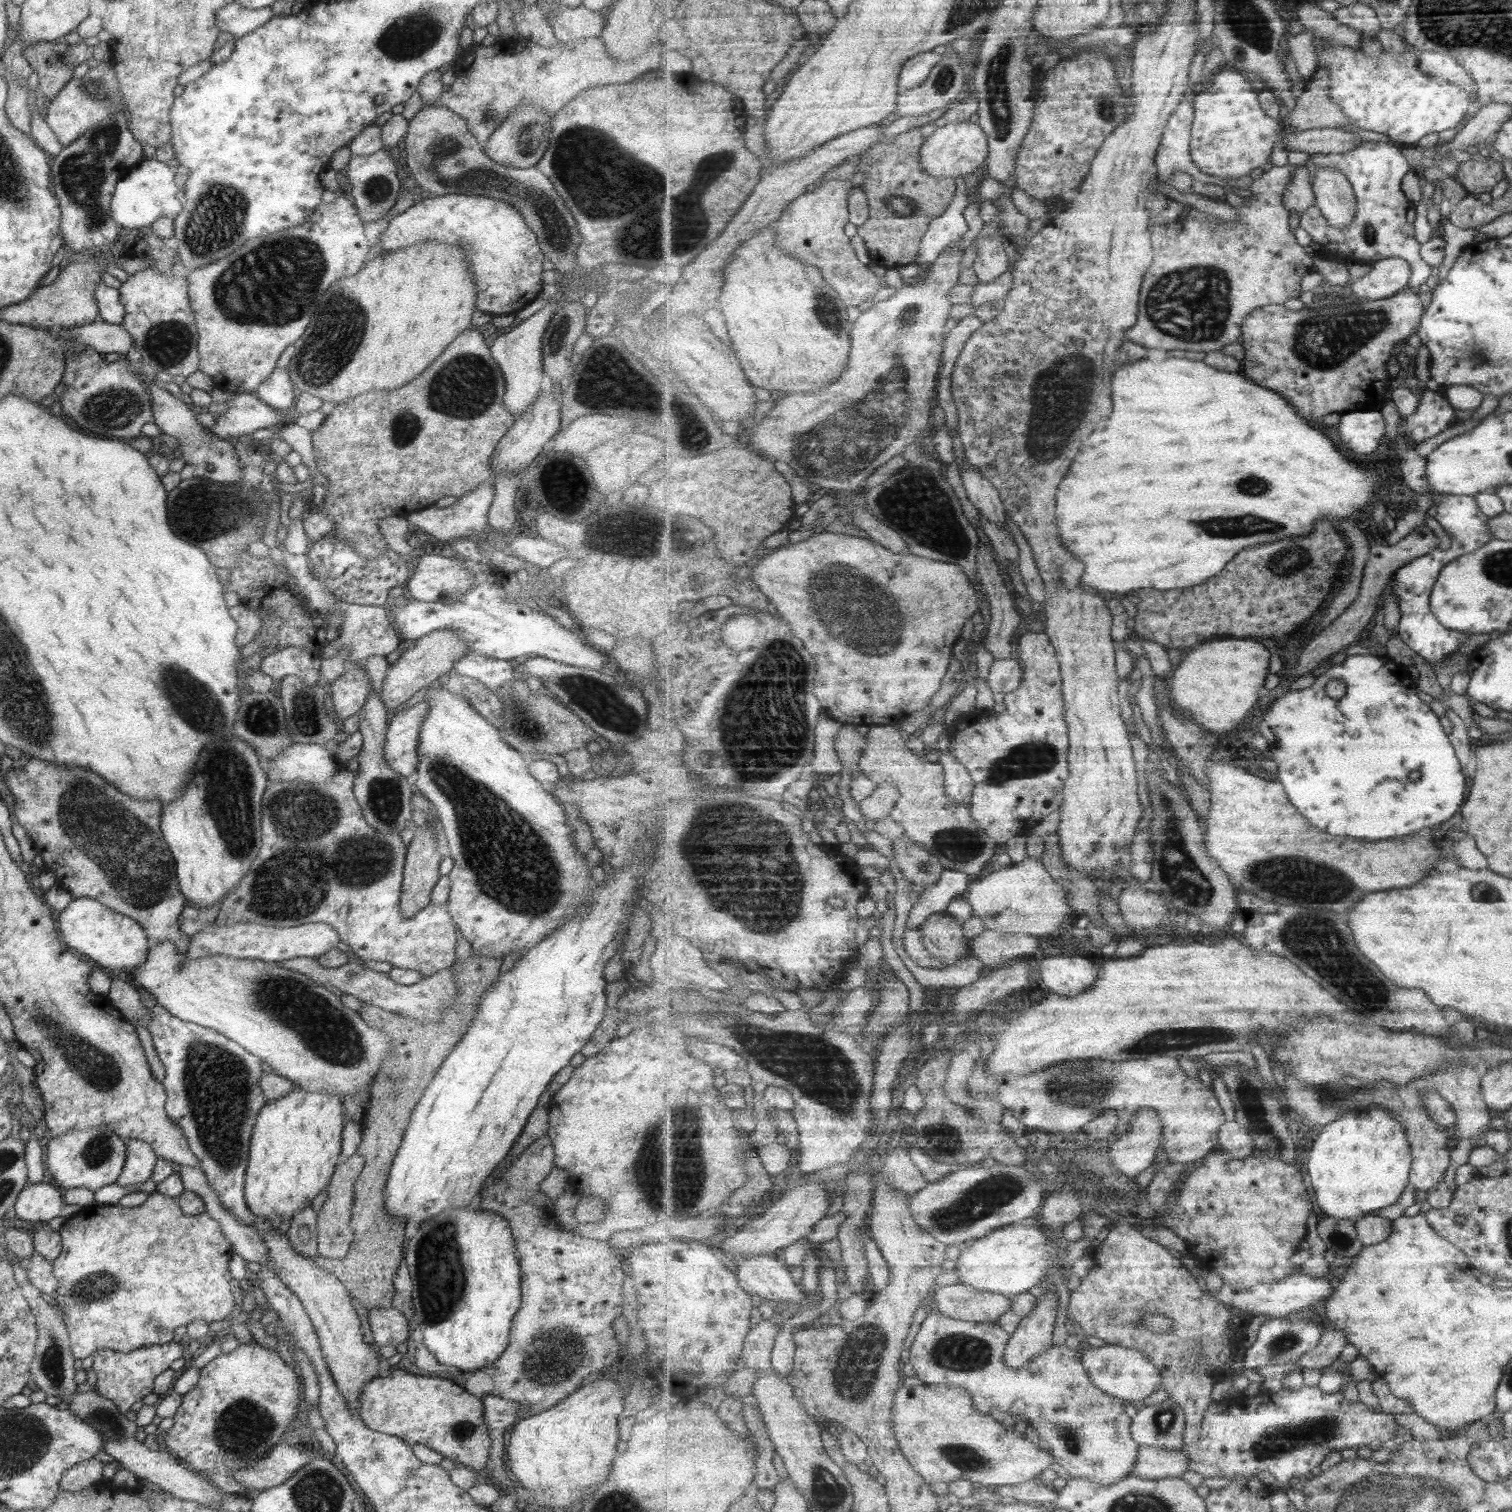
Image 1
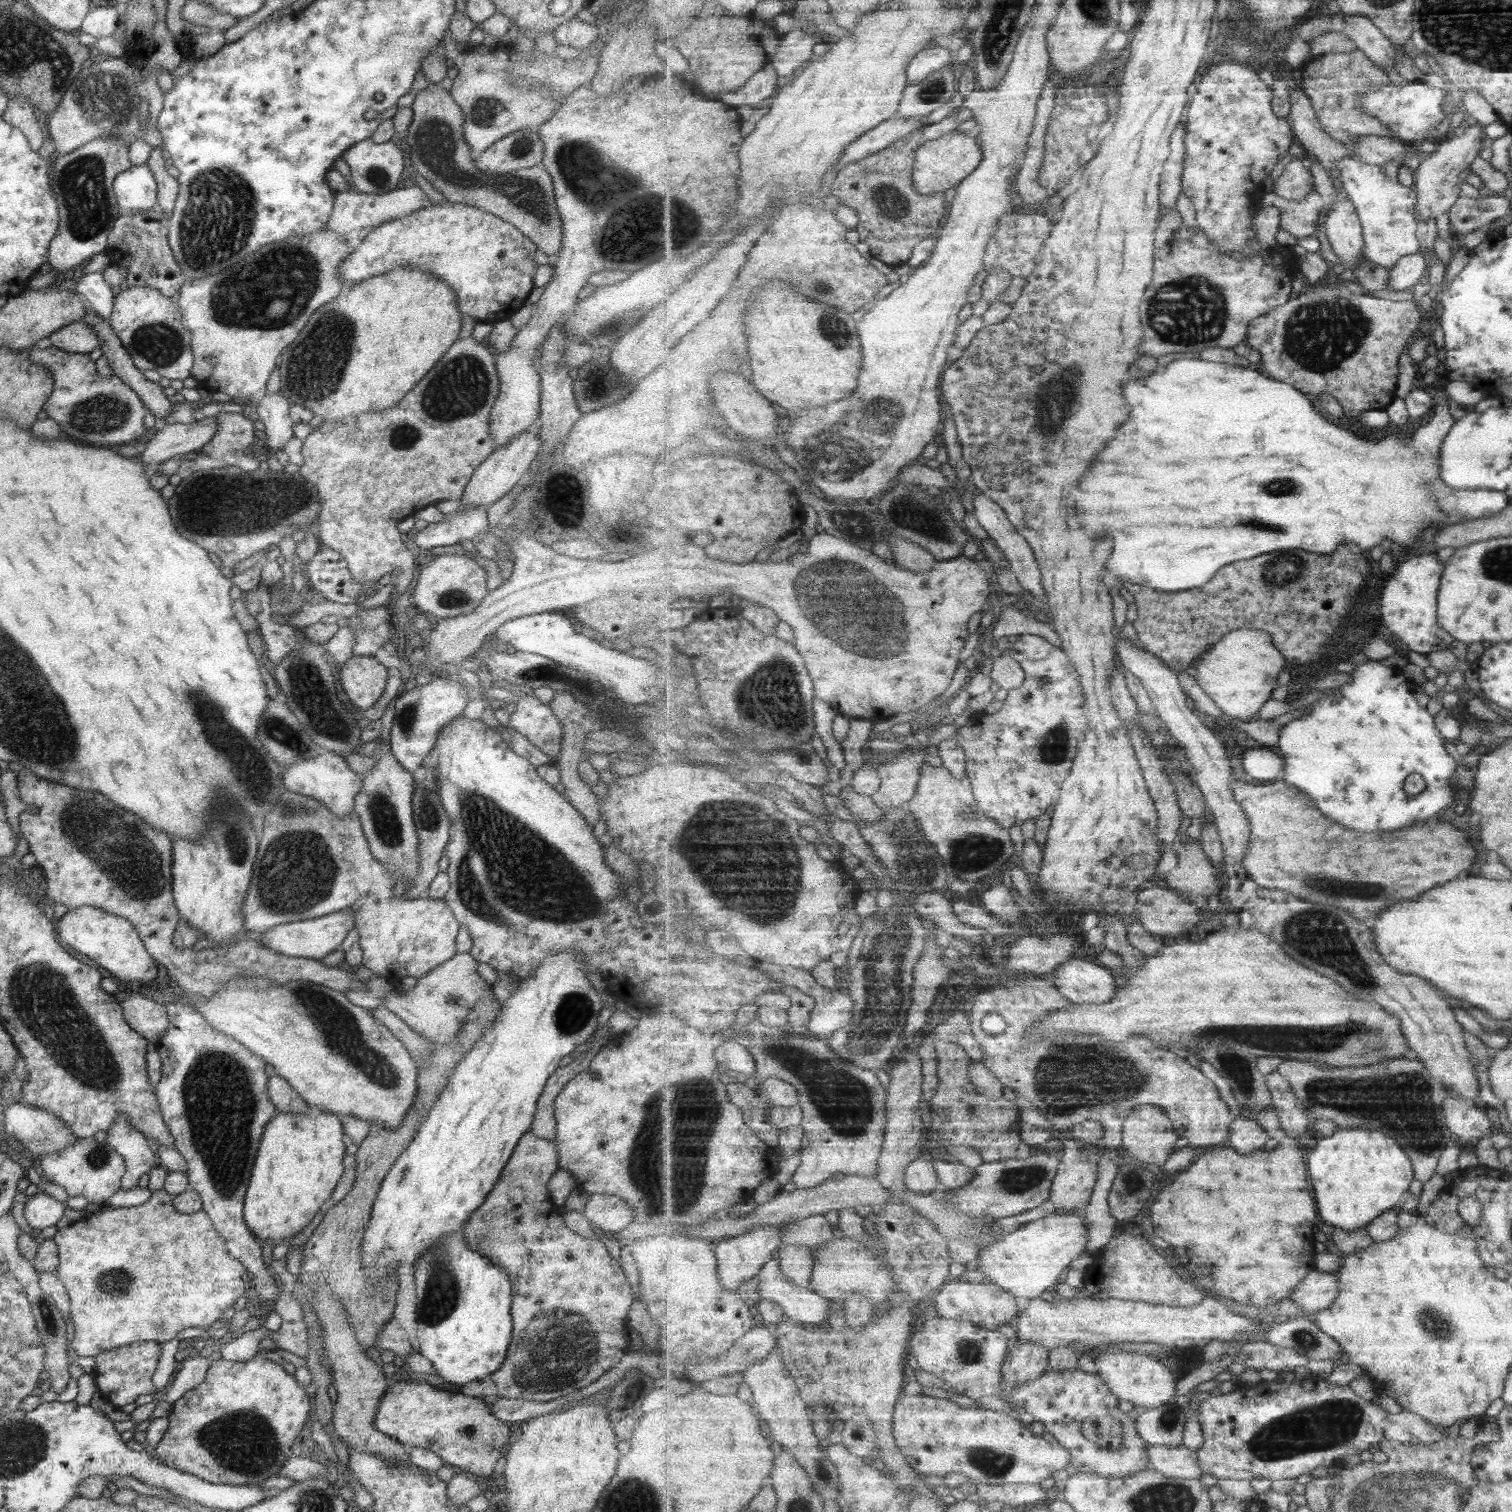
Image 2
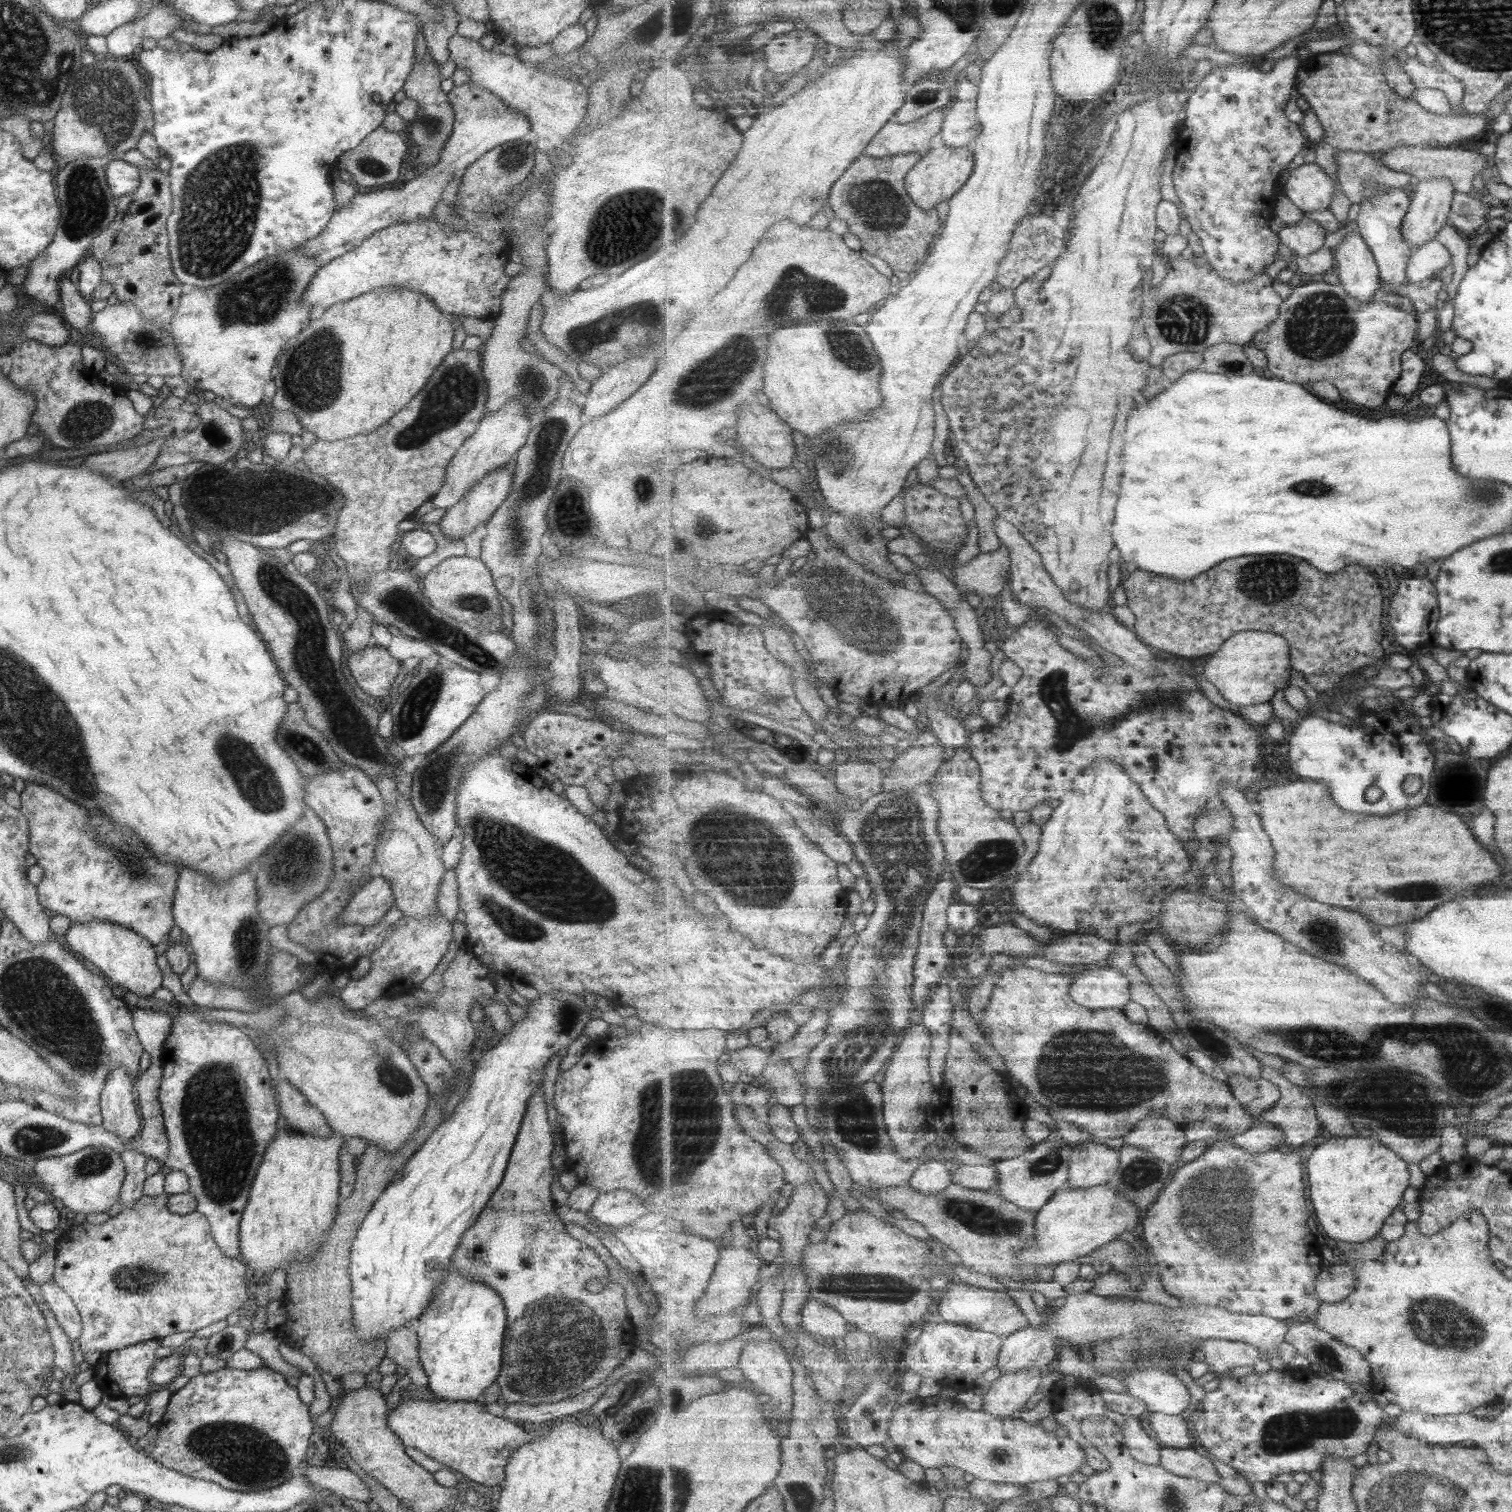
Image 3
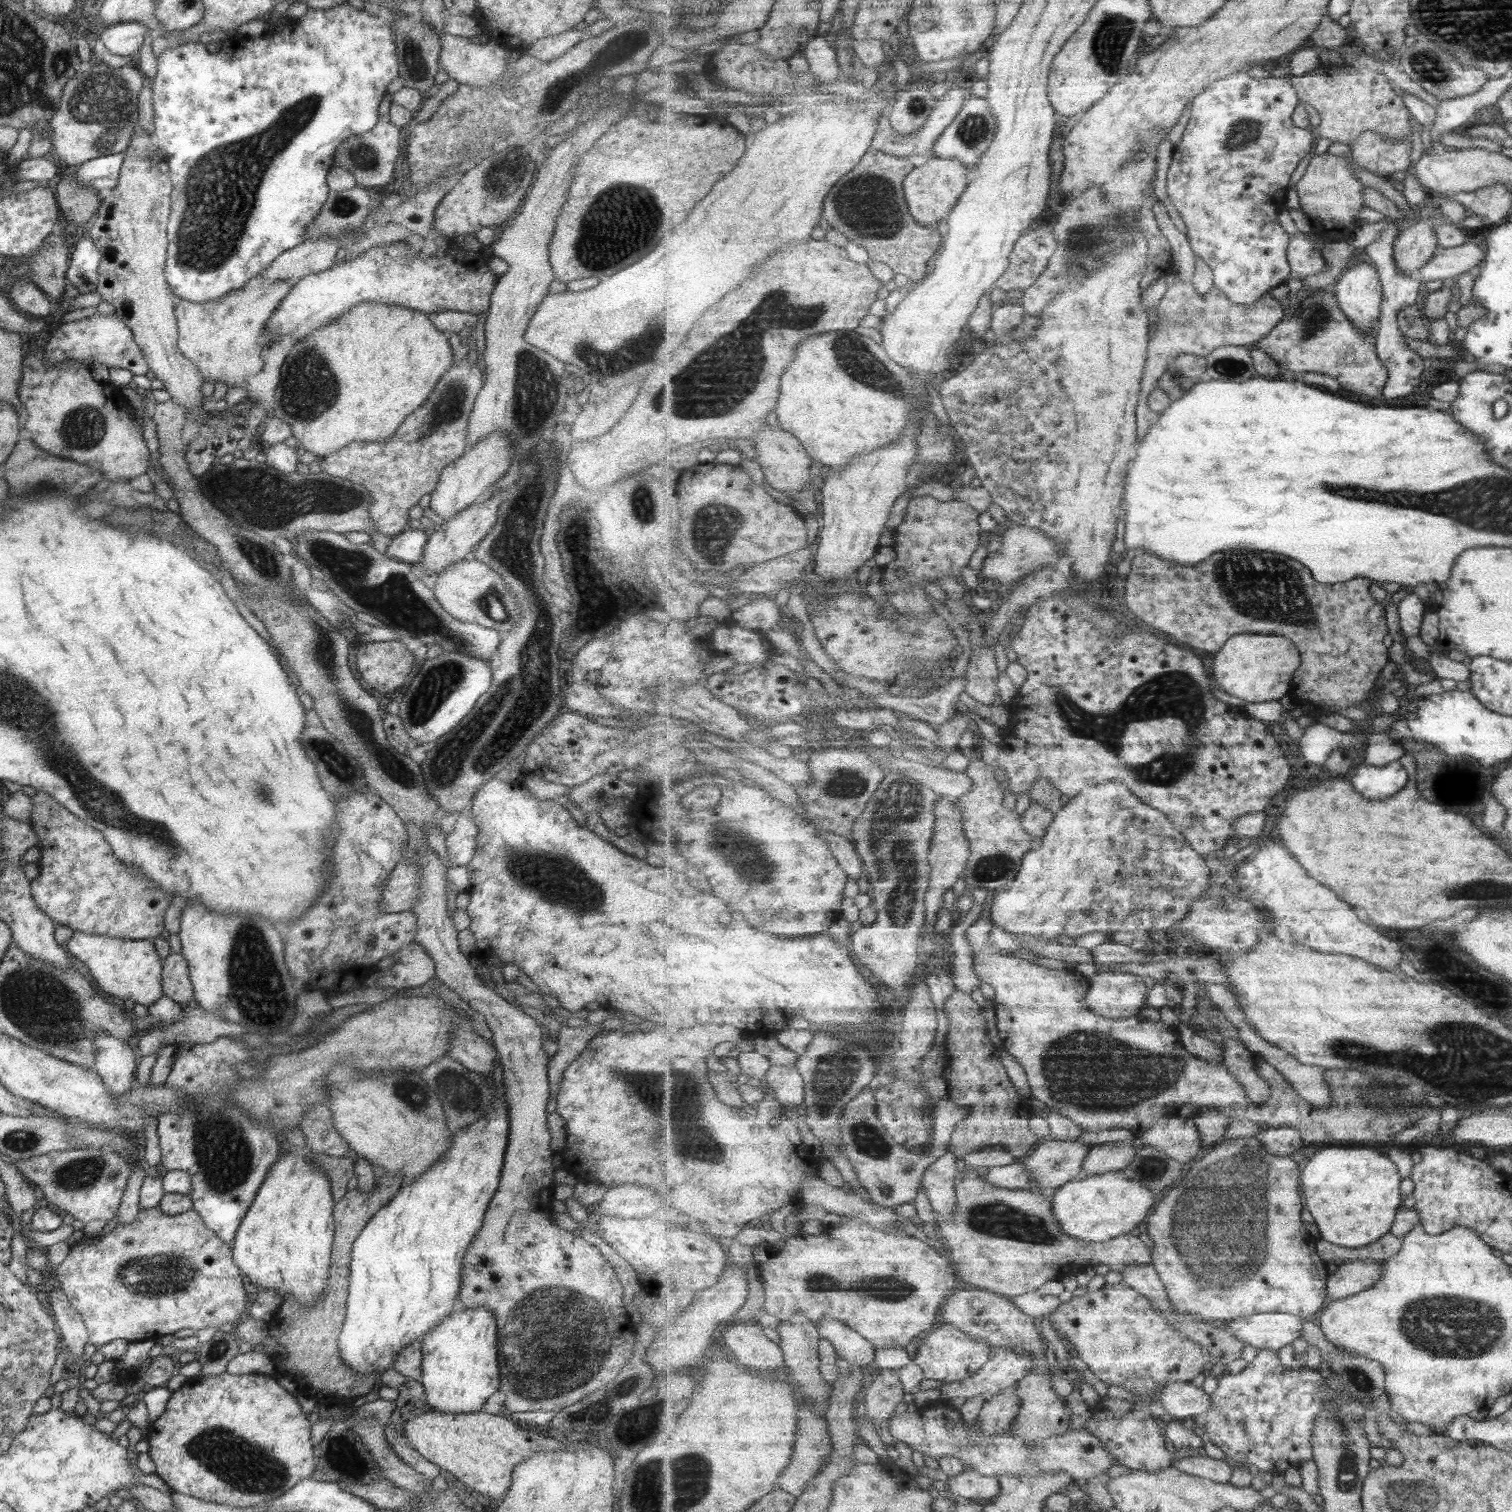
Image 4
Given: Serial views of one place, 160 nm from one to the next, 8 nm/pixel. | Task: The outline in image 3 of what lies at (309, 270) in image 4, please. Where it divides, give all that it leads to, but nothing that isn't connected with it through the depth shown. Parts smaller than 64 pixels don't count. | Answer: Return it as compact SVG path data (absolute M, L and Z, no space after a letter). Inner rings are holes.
M467 81L462 85L455 85L446 94L448 103L453 111L451 134L439 149L439 162L427 170L419 171L419 175L407 181L401 189L388 187L358 191L349 206L335 210L327 221L325 228L315 238L309 239L299 249L307 256L316 260L320 268L327 262L327 252L337 246L357 244L369 235L393 225L395 222L413 222L414 220L429 218L436 202L441 200L443 188L460 177L460 174L473 162L491 150L494 146L509 140L529 138L529 125L519 110L511 109L488 90L475 86Z

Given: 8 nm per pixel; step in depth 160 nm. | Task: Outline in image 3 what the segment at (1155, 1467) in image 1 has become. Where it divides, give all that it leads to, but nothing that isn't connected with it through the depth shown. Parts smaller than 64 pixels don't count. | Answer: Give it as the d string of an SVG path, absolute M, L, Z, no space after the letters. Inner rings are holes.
M1163 1446L1161 1466L1182 1477L1217 1483L1221 1480L1213 1462L1209 1458L1201 1456L1199 1452L1195 1452L1192 1447L1177 1449Z

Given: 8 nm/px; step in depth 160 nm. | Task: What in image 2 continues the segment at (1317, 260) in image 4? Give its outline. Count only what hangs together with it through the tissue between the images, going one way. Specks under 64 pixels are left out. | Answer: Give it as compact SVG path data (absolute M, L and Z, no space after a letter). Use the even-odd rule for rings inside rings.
M1270 189L1258 198L1262 207L1278 206L1281 209L1281 228L1297 239L1313 236L1317 232L1321 210L1329 206L1327 199L1316 190L1308 192L1303 200L1287 200Z

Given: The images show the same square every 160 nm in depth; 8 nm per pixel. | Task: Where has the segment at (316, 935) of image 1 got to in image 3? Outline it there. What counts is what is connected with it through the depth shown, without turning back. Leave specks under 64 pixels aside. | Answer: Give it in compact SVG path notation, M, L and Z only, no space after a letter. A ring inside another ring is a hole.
M375 874L371 880L355 890L353 897L338 914L340 925L373 927L382 924L384 915L394 905L391 885Z

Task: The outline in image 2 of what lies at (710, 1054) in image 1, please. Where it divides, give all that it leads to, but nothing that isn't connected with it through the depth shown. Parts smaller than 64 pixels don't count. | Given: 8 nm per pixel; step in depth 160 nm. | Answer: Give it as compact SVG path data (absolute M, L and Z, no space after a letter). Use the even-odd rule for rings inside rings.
M725 1038L716 1050L716 1058L727 1070L733 1070L755 1077L757 1074L756 1060L746 1046L735 1040Z

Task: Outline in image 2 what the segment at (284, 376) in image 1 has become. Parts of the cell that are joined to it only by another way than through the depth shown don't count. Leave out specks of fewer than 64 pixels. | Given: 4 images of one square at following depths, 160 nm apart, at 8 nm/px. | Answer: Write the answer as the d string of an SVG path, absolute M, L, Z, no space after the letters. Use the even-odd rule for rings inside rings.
M262 392L257 397L257 416L263 423L266 436L266 446L273 450L281 450L292 437L292 423L289 419L289 401L279 392Z

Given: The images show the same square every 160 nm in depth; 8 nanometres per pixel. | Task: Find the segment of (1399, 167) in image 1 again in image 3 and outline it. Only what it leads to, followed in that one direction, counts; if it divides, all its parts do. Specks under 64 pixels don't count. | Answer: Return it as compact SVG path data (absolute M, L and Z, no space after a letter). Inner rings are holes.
M1366 180L1366 200L1361 202L1355 218L1361 236L1368 242L1380 267L1380 280L1384 282L1385 293L1396 294L1402 284L1410 282L1408 277L1409 259L1415 249L1405 239L1403 233L1404 218L1410 209L1412 200L1403 188L1382 188L1372 180Z

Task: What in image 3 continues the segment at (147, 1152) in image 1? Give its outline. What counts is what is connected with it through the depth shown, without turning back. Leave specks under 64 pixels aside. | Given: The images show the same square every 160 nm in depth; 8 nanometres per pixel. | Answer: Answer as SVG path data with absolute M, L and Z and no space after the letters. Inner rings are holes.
M121 1065L112 1068L107 1074L102 1086L99 1105L102 1123L109 1134L126 1142L137 1136L141 1126L133 1096L131 1096L132 1078ZM126 1147L122 1148L119 1156L124 1164L124 1179L119 1191L118 1202L122 1208L129 1208L143 1195L142 1188L146 1179L143 1167L148 1158Z

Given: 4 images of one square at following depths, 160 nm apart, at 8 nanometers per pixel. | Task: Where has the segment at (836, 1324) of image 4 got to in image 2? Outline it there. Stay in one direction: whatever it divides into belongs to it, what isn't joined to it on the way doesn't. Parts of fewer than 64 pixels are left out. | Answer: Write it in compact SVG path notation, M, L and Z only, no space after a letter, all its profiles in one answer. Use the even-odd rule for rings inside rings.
M771 1259L758 1273L761 1298L774 1300L781 1306L786 1318L798 1324L806 1323L813 1327L827 1321L829 1323L833 1302L823 1298L811 1288L797 1286L779 1268L779 1261Z

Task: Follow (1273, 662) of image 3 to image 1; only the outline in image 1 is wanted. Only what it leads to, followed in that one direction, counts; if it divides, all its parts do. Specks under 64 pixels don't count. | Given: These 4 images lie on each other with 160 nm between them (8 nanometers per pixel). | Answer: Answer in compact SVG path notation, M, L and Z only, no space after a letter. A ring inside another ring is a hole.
M1219 638L1192 647L1167 678L1169 698L1176 708L1204 729L1224 733L1235 728L1259 702L1259 690L1269 674L1271 652L1255 640Z

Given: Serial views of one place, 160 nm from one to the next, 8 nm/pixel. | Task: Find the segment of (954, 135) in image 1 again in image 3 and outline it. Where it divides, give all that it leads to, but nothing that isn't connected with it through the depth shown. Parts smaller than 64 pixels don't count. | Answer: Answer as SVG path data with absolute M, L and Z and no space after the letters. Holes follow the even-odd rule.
M941 142L937 143L909 171L906 177L906 189L917 206L920 206L923 210L933 210L939 202L948 202L954 194L957 194L967 184L975 165L976 156L972 147L947 146Z

